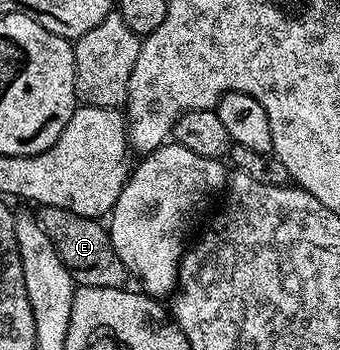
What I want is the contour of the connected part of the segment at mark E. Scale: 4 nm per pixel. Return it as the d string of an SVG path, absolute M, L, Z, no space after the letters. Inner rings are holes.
M43 208L37 219L40 226L49 234L49 242L61 254L61 262L75 279L76 285L84 288L122 288L129 280L129 273L125 262L117 258L117 250L111 245L111 233L103 228L94 216L73 214L69 210L60 208Z

